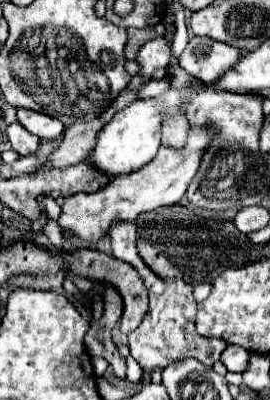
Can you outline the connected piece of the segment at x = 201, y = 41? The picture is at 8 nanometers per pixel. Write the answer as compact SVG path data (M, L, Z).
M193 36L179 56L179 64L205 84L219 84L221 76L239 60L239 52L229 44L219 44L205 36Z

